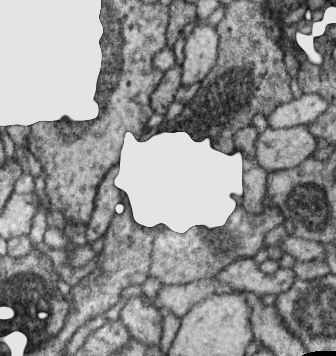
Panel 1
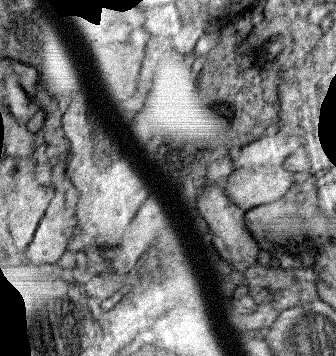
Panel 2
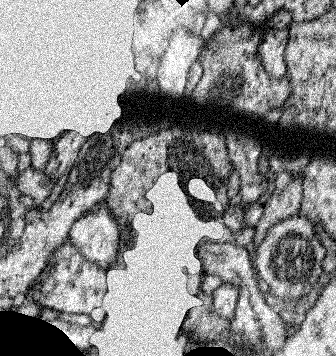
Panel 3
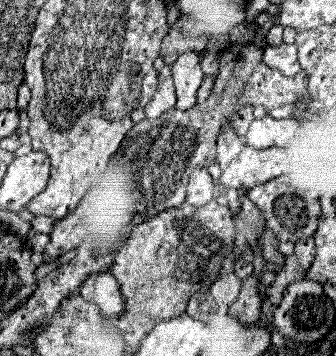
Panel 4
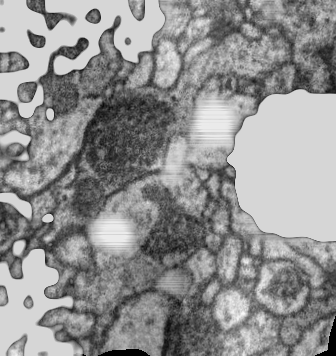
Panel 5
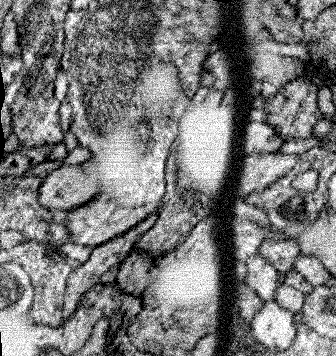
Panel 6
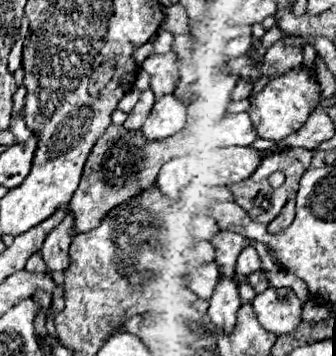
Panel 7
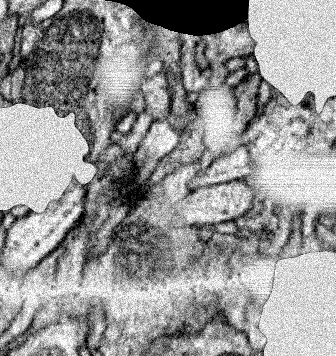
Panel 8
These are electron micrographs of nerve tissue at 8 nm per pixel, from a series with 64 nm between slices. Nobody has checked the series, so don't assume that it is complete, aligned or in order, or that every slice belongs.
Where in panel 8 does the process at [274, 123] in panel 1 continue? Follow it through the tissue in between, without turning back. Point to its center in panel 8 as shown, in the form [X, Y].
[235, 167]

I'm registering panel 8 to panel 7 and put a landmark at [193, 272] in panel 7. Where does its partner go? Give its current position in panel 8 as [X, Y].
[231, 303]

